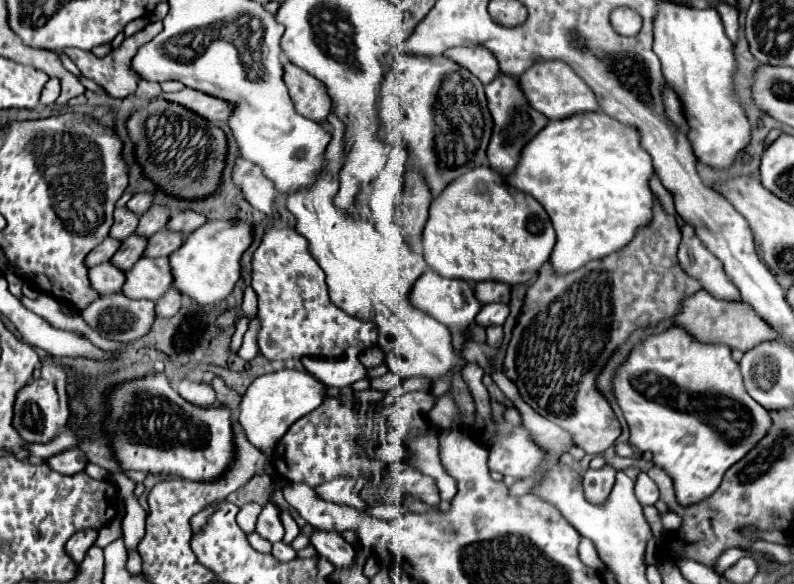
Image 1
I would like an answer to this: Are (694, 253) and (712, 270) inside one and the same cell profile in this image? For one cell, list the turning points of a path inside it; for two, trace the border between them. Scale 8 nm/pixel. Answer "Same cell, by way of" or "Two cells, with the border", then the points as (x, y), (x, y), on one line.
Same cell, by way of (701, 263)

